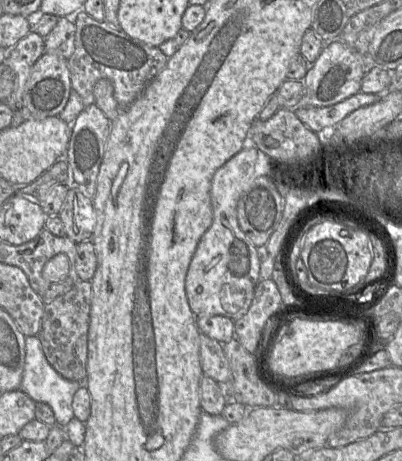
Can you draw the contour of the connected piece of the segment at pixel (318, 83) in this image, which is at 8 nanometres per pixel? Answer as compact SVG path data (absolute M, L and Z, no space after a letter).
M334 40L322 49L317 60L309 66L303 79L305 94L296 107L324 107L341 102L360 91L364 75L361 55L341 40Z

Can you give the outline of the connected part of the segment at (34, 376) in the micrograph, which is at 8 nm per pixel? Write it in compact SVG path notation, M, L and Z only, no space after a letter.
M37 336L25 338L25 359L22 380L19 389L35 402L43 402L53 410L56 423L66 426L74 417L72 400L75 392L84 385L81 381L71 381L63 378L47 361L40 340Z

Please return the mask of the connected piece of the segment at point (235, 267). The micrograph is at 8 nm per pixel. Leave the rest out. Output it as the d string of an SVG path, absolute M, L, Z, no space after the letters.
M256 147L243 148L214 174L210 188L213 222L200 239L189 265L185 292L189 306L197 316L221 315L233 321L248 311L255 288L260 281L262 251L255 247L241 230L237 203L245 189L256 179Z

